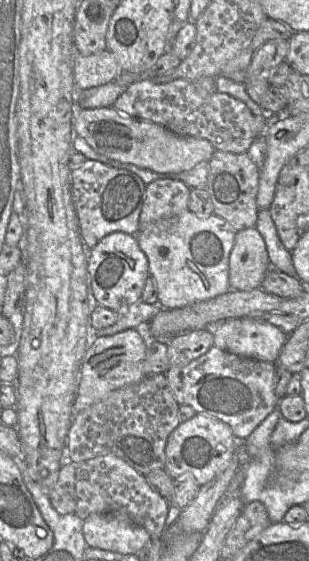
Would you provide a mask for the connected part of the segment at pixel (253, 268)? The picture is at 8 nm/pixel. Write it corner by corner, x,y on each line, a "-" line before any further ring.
255,227
238,231
229,257
230,290
260,288
271,269
264,239

